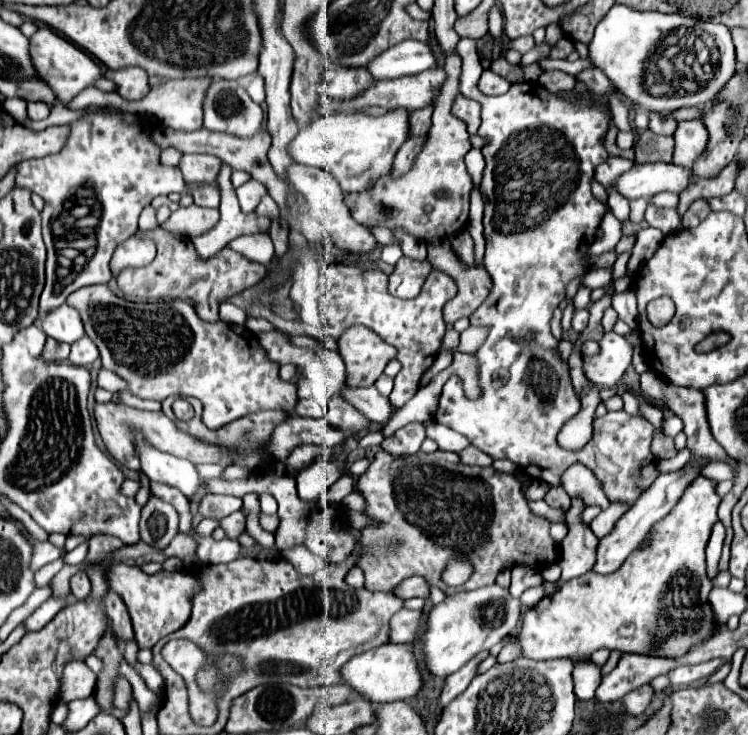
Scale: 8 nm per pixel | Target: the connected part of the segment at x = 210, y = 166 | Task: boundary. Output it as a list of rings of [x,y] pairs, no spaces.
[[[184,154],[180,170],[186,182],[216,182],[222,160],[210,154]]]

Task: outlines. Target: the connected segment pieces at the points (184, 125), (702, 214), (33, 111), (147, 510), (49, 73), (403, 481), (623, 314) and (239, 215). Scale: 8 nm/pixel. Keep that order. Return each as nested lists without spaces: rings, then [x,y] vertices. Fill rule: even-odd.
[[[184,78],[184,80],[168,80],[162,86],[156,86],[146,98],[132,104],[138,112],[154,114],[166,128],[180,130],[180,132],[192,132],[202,128],[202,94],[206,92],[206,86],[210,86],[210,78]]]
[[[696,200],[696,202],[686,210],[686,214],[684,214],[684,218],[682,218],[682,226],[684,226],[684,228],[696,228],[708,214],[710,214],[708,204],[706,204],[704,200]]]
[[[28,102],[30,120],[44,120],[50,114],[50,106],[46,102]]]
[[[150,496],[146,506],[142,508],[140,538],[158,550],[164,550],[176,534],[178,534],[178,512],[170,504],[162,502],[158,496]]]
[[[48,26],[38,28],[30,36],[30,60],[36,68],[38,78],[42,82],[46,82],[52,88],[52,92],[56,94],[56,98],[62,102],[70,102],[80,90],[88,88],[96,78],[100,78],[98,64],[86,52],[82,52],[80,48],[70,44],[66,38],[58,36]]]
[[[380,450],[366,474],[360,476],[358,492],[366,498],[366,512],[380,520],[378,528],[362,530],[362,552],[358,556],[358,566],[366,576],[368,590],[388,592],[400,580],[416,574],[426,578],[430,584],[438,586],[444,594],[454,594],[460,590],[474,590],[494,584],[496,576],[506,566],[520,564],[536,572],[542,572],[558,560],[558,546],[548,532],[550,522],[530,512],[520,482],[512,474],[498,472],[494,468],[468,466],[466,470],[466,466],[460,462],[460,456],[454,452],[436,450],[434,454],[418,452],[406,458],[394,458]],[[458,554],[470,558],[474,572],[466,584],[462,584],[460,588],[452,588],[442,582],[442,572],[448,560]]]
[[[606,288],[606,296],[610,296],[612,308],[616,310],[619,319],[624,321],[631,329],[638,326],[636,320],[638,316],[638,310],[636,310],[636,298],[634,298],[634,292],[632,292],[632,290],[616,292],[614,288]]]
[[[224,163],[218,174],[217,181],[220,184],[220,194],[222,194],[222,202],[220,202],[220,222],[204,236],[192,238],[196,250],[200,252],[202,258],[208,258],[210,254],[216,254],[220,248],[224,248],[230,240],[242,236],[242,234],[252,234],[252,232],[262,232],[270,228],[270,220],[258,216],[256,212],[242,212],[238,206],[238,198],[236,198],[236,190],[230,182],[231,167]]]

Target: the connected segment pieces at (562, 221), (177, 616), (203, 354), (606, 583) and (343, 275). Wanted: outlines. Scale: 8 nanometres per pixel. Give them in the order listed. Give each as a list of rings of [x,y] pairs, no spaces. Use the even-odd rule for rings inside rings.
[[[462,38],[456,46],[456,52],[462,56],[462,74],[460,74],[460,94],[470,98],[470,100],[476,100],[480,106],[482,106],[482,124],[478,128],[478,136],[486,138],[488,144],[482,148],[482,156],[484,156],[484,162],[486,162],[486,168],[484,168],[484,180],[482,180],[482,186],[480,190],[484,188],[484,240],[486,240],[486,256],[484,256],[484,268],[486,272],[490,274],[492,278],[492,290],[488,294],[488,298],[482,302],[482,306],[470,316],[470,324],[472,326],[488,326],[490,328],[490,334],[488,334],[488,340],[484,342],[484,346],[476,352],[478,356],[478,362],[480,362],[480,368],[482,368],[482,400],[466,400],[464,396],[464,390],[462,390],[462,382],[458,376],[450,376],[446,380],[446,384],[442,386],[442,394],[440,394],[440,400],[438,400],[438,410],[434,414],[434,420],[464,434],[476,448],[480,448],[482,452],[486,452],[488,456],[492,458],[508,458],[512,460],[524,474],[528,474],[530,478],[536,478],[536,480],[544,480],[548,482],[550,486],[560,486],[560,476],[562,472],[574,464],[574,462],[580,462],[584,464],[586,468],[590,468],[594,472],[594,476],[604,484],[604,492],[608,496],[608,500],[612,502],[630,502],[634,504],[638,500],[638,496],[642,494],[642,490],[646,490],[650,486],[650,482],[654,482],[654,478],[658,476],[656,472],[656,464],[654,464],[654,456],[650,452],[650,442],[652,442],[652,424],[644,418],[638,418],[638,416],[630,416],[626,414],[624,410],[618,410],[618,412],[608,412],[606,416],[602,418],[596,418],[594,420],[594,436],[592,436],[592,442],[588,442],[582,450],[578,452],[570,452],[570,450],[562,450],[558,444],[556,444],[556,434],[560,432],[560,428],[580,410],[580,398],[578,394],[574,392],[574,386],[572,386],[572,380],[570,380],[570,372],[568,372],[568,364],[560,358],[560,352],[558,352],[558,340],[552,336],[550,332],[550,318],[552,318],[552,312],[554,308],[558,308],[558,304],[564,300],[564,288],[566,284],[580,276],[584,272],[584,240],[586,238],[594,238],[598,226],[600,226],[600,220],[604,216],[604,212],[608,210],[600,200],[596,200],[590,192],[590,178],[596,170],[598,164],[602,164],[606,158],[608,158],[608,152],[604,150],[602,146],[602,138],[610,126],[610,106],[598,106],[592,102],[590,98],[590,92],[586,88],[584,82],[576,80],[576,86],[574,90],[570,92],[572,96],[568,98],[562,98],[558,94],[552,94],[548,90],[544,90],[538,82],[520,82],[520,84],[512,84],[510,90],[502,96],[484,96],[480,94],[476,88],[478,88],[478,78],[482,74],[482,66],[480,66],[480,58],[476,54],[476,42],[470,40],[470,38]]]
[[[116,562],[108,568],[106,568],[108,588],[110,592],[116,592],[126,604],[134,626],[134,638],[140,648],[152,648],[160,638],[182,628],[190,618],[190,596],[198,590],[198,580],[192,574],[162,570],[154,576],[148,576],[136,566],[130,566],[126,562]]]
[[[106,284],[78,288],[66,298],[66,304],[80,312],[86,336],[92,338],[100,350],[102,366],[124,378],[128,382],[128,390],[138,394],[138,398],[162,402],[168,396],[194,396],[204,404],[202,422],[210,430],[218,430],[236,418],[260,410],[284,410],[290,416],[296,414],[296,384],[278,376],[278,364],[268,358],[266,350],[258,342],[258,336],[244,326],[230,326],[222,320],[204,322],[198,318],[194,306],[184,300],[158,304],[128,302],[112,294]]]
[[[698,476],[682,494],[678,504],[658,520],[650,532],[646,534],[648,546],[636,548],[626,562],[606,578],[594,578],[592,574],[584,574],[568,580],[562,590],[552,596],[542,598],[534,608],[528,608],[522,616],[520,632],[512,632],[504,638],[504,642],[516,642],[522,648],[522,656],[532,660],[550,660],[550,658],[590,658],[592,652],[600,648],[646,654],[658,658],[680,658],[688,654],[692,646],[698,646],[712,638],[718,630],[712,606],[708,602],[708,592],[712,590],[712,582],[706,576],[706,558],[704,548],[710,538],[712,524],[718,522],[718,494],[714,490],[716,482]]]
[[[328,260],[320,264],[320,312],[322,320],[330,322],[330,336],[338,338],[338,334],[354,324],[364,324],[374,330],[384,342],[392,344],[398,350],[398,360],[402,364],[400,372],[394,378],[394,387],[390,394],[390,404],[394,408],[402,408],[418,390],[418,378],[426,372],[426,366],[434,362],[440,350],[442,336],[446,332],[442,320],[442,306],[454,298],[458,292],[456,282],[440,270],[432,270],[422,286],[422,292],[412,300],[402,300],[386,294],[386,274],[374,268],[360,266],[344,266],[330,268]]]

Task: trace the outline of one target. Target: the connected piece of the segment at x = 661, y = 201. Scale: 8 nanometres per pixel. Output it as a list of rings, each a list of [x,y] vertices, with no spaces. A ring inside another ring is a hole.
[[[672,192],[654,194],[654,196],[650,198],[650,204],[658,206],[658,208],[676,208],[676,204],[678,204],[678,194],[672,194]]]

